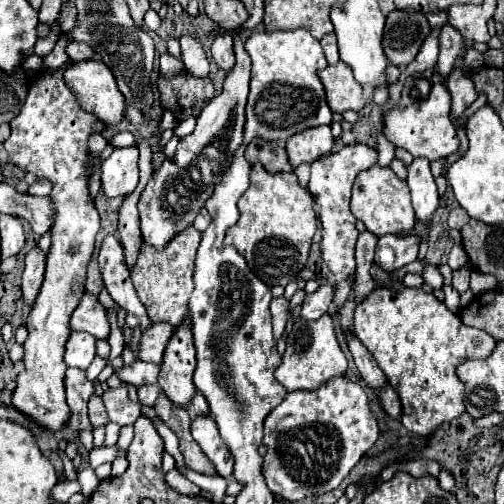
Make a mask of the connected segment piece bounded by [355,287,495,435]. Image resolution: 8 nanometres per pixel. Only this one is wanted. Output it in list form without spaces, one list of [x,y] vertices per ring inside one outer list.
[[[405,287],[405,291],[371,291],[369,297],[355,309],[355,335],[375,357],[377,365],[387,375],[389,385],[399,393],[403,403],[403,427],[417,435],[429,435],[443,421],[451,421],[465,413],[463,383],[457,377],[455,367],[467,359],[485,359],[495,347],[489,333],[461,323],[459,315],[451,313],[433,293],[409,287]]]

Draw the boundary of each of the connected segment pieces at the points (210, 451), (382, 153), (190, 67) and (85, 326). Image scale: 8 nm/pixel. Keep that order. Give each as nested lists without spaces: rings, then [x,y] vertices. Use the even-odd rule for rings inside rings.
[[[197,417],[191,425],[193,425],[193,439],[199,443],[203,453],[213,461],[217,473],[221,477],[229,477],[233,473],[233,455],[229,455],[229,449],[225,447],[217,431],[217,423],[213,423],[211,417]]]
[[[381,123],[381,127],[379,127],[379,133],[377,133],[377,153],[379,153],[379,165],[381,167],[385,167],[385,165],[389,165],[391,161],[393,161],[393,157],[395,157],[395,145],[385,137],[385,133],[383,133],[383,123]]]
[[[181,35],[179,43],[181,43],[181,51],[183,51],[185,69],[195,77],[201,77],[201,79],[207,77],[209,75],[209,61],[207,61],[207,57],[203,53],[203,47],[197,41],[197,37]]]
[[[93,293],[83,295],[81,305],[73,313],[71,327],[73,327],[73,331],[91,333],[97,339],[109,339],[109,335],[111,335],[109,315],[107,315],[107,309],[97,299],[97,295],[93,295]]]

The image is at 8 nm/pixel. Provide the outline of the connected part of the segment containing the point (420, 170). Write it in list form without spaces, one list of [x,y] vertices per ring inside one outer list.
[[[413,159],[413,163],[407,167],[407,183],[411,189],[411,199],[413,207],[417,213],[417,219],[421,221],[431,221],[437,205],[439,205],[439,195],[437,195],[437,185],[431,175],[429,159]]]

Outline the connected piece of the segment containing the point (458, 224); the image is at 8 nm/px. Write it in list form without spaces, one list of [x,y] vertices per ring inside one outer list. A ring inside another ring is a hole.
[[[457,207],[457,209],[453,209],[451,211],[451,215],[449,215],[449,227],[451,229],[457,229],[457,231],[461,231],[461,227],[465,227],[465,223],[469,223],[469,215],[467,215],[467,211],[463,211],[461,207]]]

